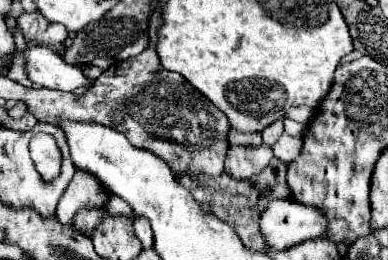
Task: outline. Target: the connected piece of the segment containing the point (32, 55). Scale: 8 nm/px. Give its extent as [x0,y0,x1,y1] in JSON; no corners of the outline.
[26,45,90,91]

